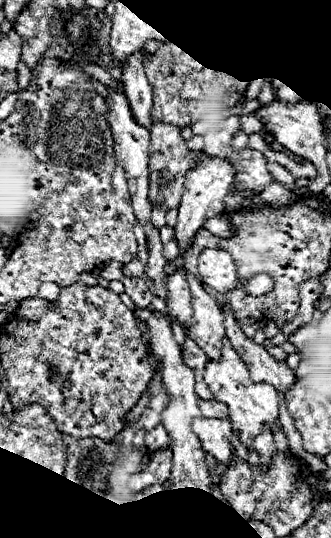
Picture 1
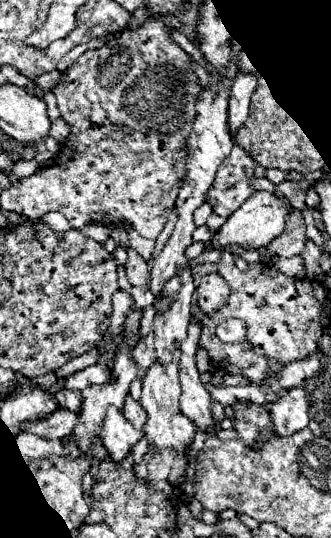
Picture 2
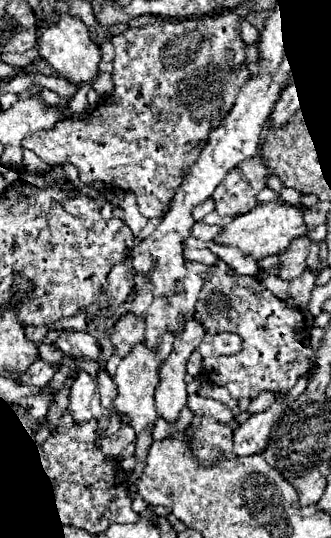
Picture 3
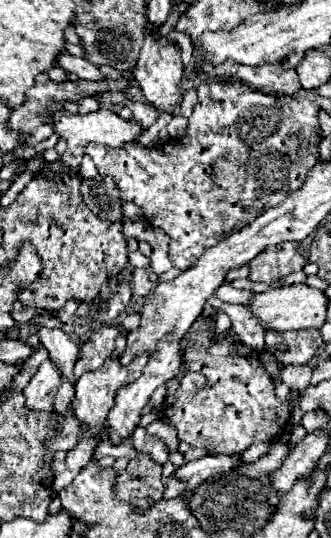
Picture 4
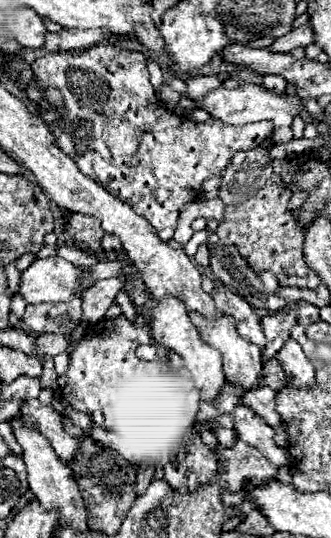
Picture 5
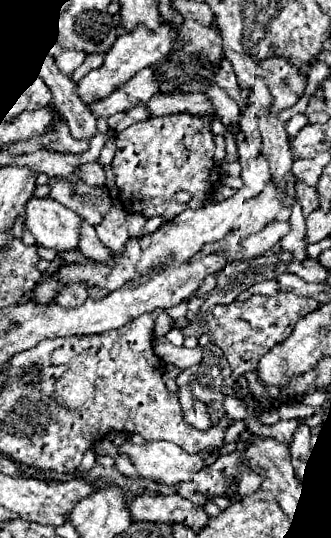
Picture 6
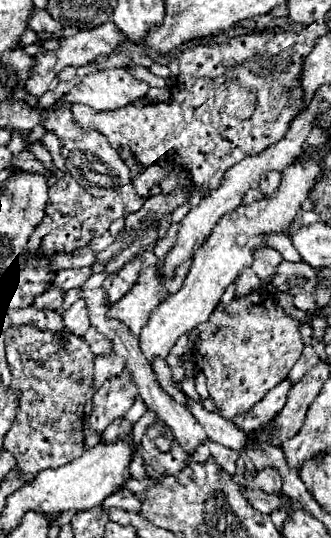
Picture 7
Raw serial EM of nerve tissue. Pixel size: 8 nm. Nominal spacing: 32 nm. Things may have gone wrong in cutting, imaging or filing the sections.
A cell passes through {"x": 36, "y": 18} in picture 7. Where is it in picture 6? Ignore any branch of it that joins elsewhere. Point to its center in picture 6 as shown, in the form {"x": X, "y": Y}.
{"x": 194, "y": 516}

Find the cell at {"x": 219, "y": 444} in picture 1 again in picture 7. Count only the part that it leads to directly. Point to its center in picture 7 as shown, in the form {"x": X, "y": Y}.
{"x": 77, "y": 321}

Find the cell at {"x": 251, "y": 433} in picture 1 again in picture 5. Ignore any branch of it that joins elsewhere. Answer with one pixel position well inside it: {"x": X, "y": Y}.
{"x": 241, "y": 359}

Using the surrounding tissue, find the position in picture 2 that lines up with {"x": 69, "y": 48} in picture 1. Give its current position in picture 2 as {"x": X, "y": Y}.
{"x": 199, "y": 36}

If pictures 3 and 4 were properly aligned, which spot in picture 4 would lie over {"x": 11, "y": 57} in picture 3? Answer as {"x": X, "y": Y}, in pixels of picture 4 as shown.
{"x": 110, "y": 69}

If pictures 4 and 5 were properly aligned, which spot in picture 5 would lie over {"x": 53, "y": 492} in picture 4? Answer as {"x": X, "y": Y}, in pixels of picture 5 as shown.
{"x": 286, "y": 467}

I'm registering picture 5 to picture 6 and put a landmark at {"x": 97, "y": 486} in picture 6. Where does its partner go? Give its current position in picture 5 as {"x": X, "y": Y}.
{"x": 173, "y": 57}

